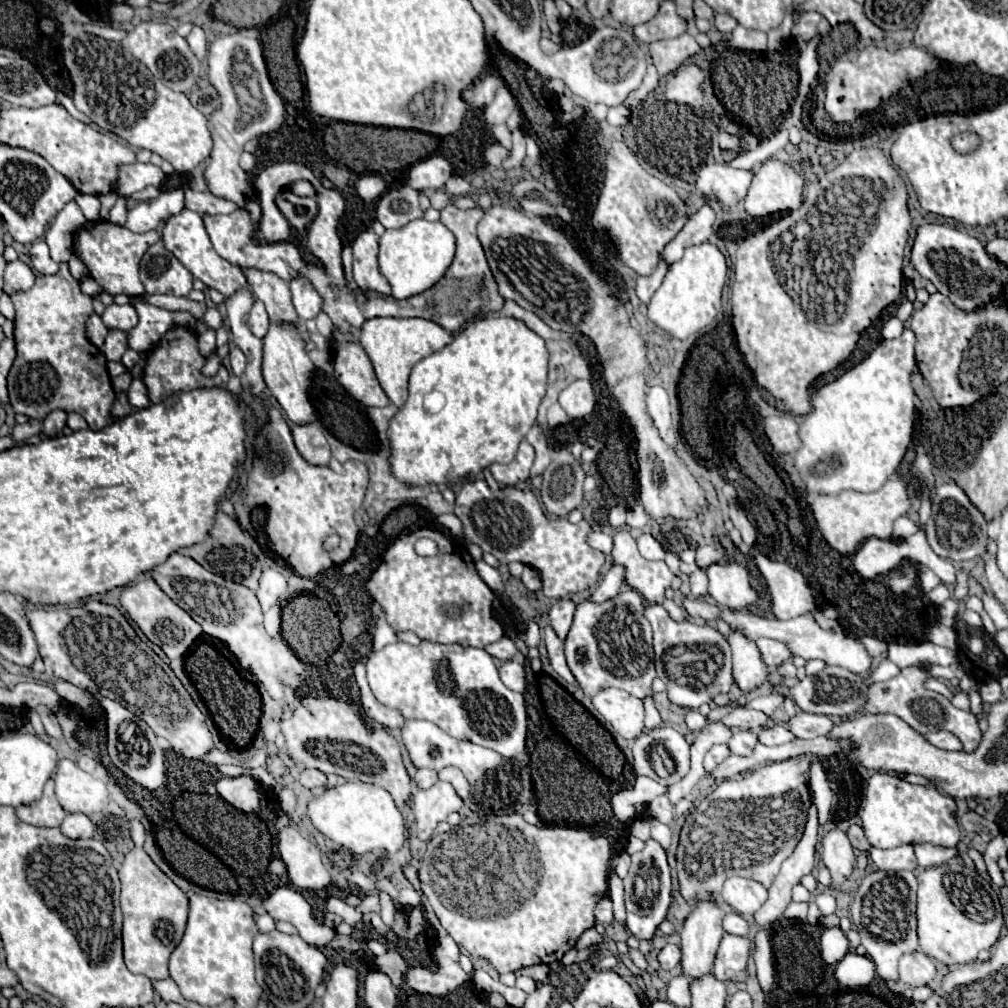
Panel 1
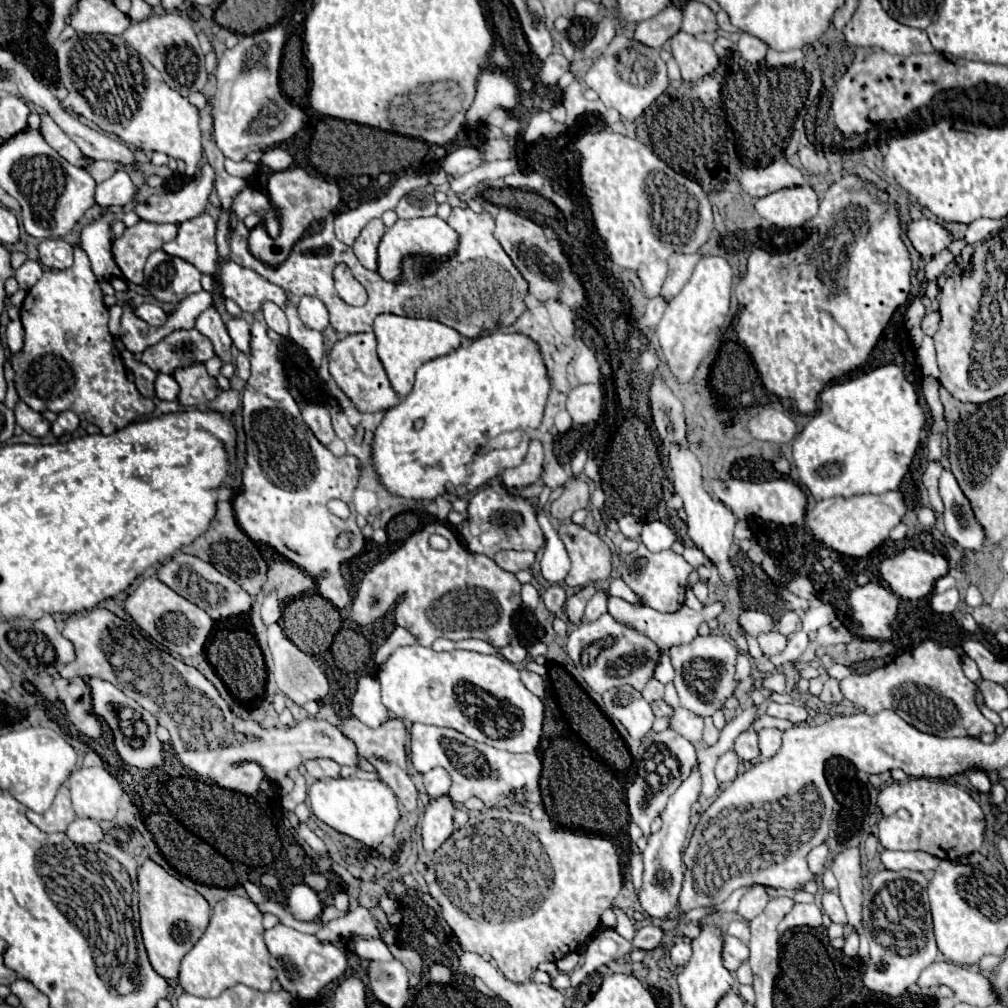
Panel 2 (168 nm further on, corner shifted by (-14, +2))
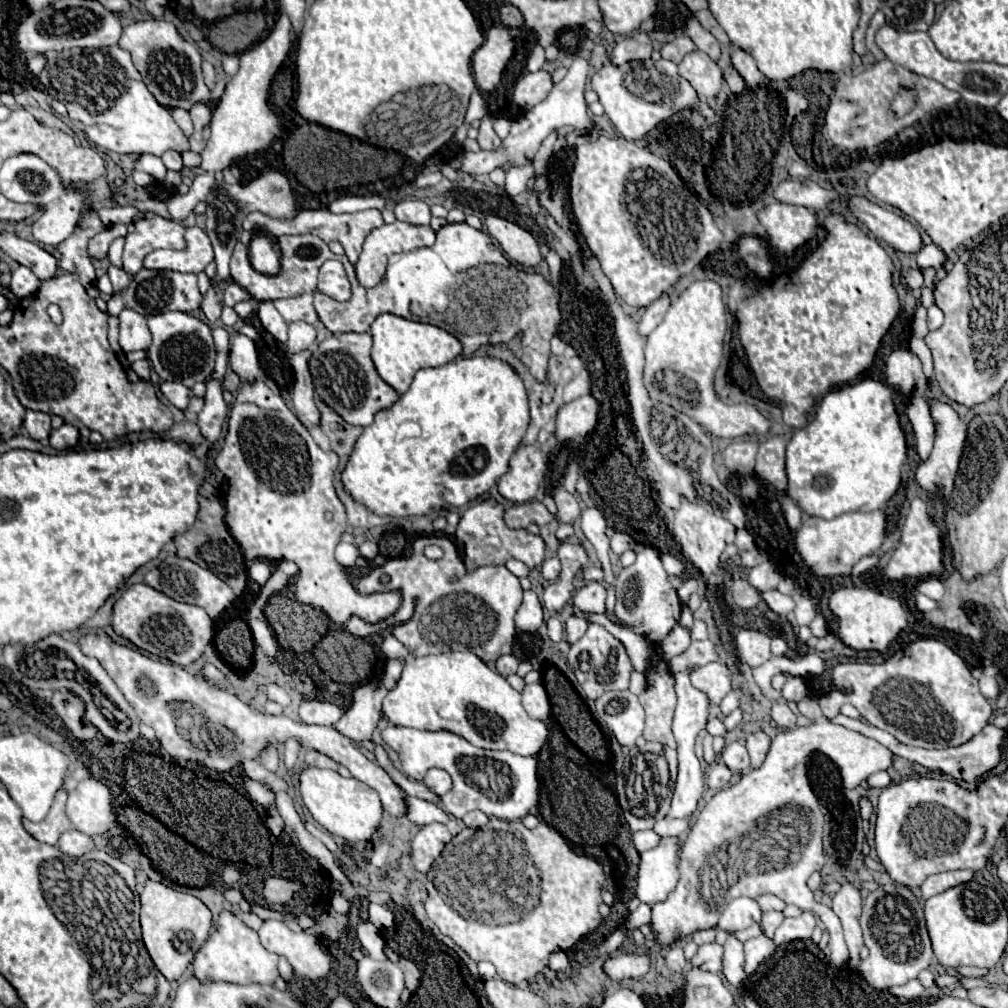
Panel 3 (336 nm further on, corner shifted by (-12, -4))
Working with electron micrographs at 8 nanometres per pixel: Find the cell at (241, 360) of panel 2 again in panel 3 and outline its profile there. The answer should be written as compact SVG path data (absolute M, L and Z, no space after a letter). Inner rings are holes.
M226 370L226 376L224 376L224 380L222 380L222 390L228 390L228 392L236 392L238 388L240 388L240 378L232 372L232 370Z

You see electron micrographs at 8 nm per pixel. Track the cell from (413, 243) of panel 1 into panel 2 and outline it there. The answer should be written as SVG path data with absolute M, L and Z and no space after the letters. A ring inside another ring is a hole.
M438 216L432 218L412 218L412 220L398 220L392 228L386 230L384 238L380 240L378 246L378 274L388 280L398 284L402 278L402 264L410 256L422 258L424 270L434 272L438 270L444 262L456 256L456 246L458 246L458 234Z

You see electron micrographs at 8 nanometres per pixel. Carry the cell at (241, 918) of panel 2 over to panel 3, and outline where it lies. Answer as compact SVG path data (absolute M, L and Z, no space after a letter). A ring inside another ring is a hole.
M224 910L216 928L194 958L194 974L202 982L234 982L234 984L274 984L278 978L278 954L268 952L254 930L250 930L236 914Z

